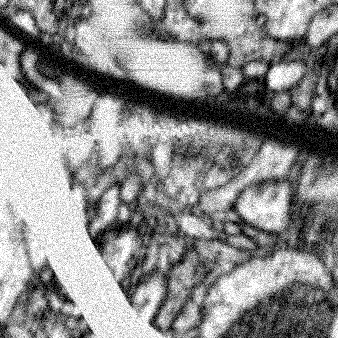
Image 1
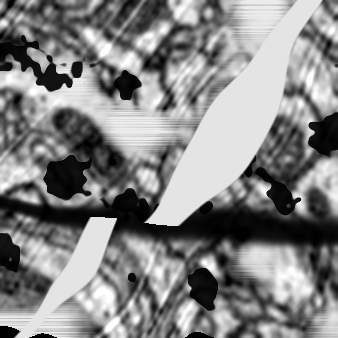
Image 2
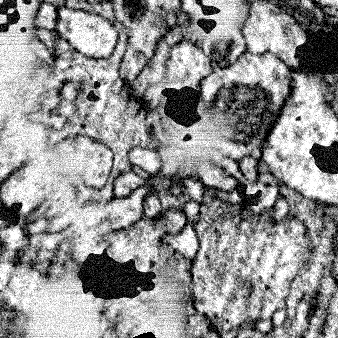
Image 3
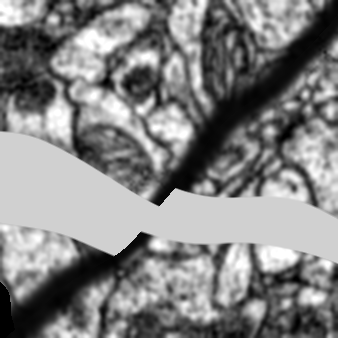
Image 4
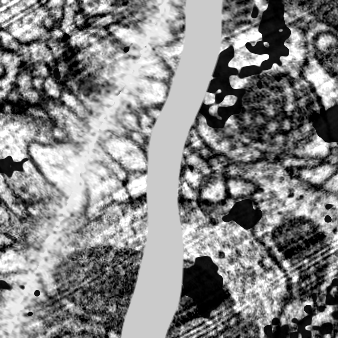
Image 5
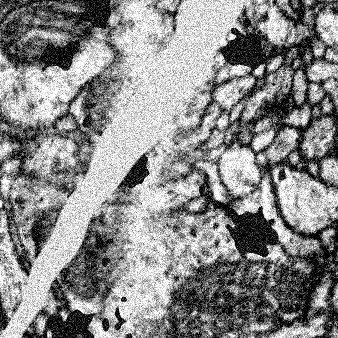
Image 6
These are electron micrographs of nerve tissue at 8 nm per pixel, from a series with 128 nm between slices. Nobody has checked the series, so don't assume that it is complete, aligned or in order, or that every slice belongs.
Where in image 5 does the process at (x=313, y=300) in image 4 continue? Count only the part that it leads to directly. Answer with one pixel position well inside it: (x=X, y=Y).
(x=10, y=261)

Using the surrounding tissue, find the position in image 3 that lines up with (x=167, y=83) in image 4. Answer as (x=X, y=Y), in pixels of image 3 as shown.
(x=186, y=27)

